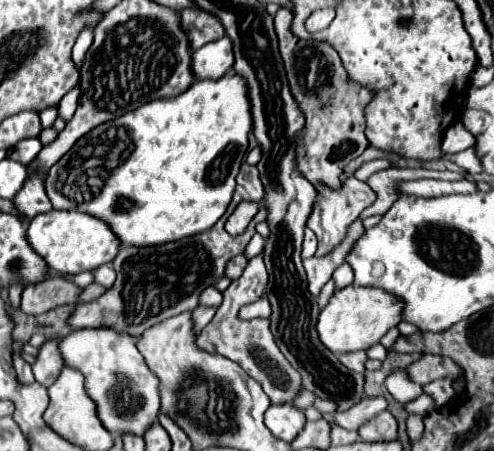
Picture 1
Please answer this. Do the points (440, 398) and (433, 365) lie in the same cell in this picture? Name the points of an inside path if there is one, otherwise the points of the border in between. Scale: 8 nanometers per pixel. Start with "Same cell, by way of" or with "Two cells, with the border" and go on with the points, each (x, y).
Two cells, with the border (422, 386), (425, 386), (427, 383), (431, 383), (431, 381), (436, 381), (439, 379), (454, 380)

